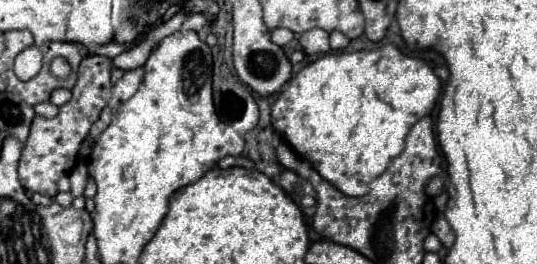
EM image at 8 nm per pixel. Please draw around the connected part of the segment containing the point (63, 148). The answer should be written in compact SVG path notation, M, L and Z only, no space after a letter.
M88 55L82 59L78 69L78 81L72 89L72 99L60 107L60 113L52 119L36 115L30 125L30 135L24 143L22 157L18 163L18 175L26 189L54 197L58 193L58 179L70 175L78 163L78 151L82 141L88 137L92 123L100 117L112 95L112 61L102 55Z

